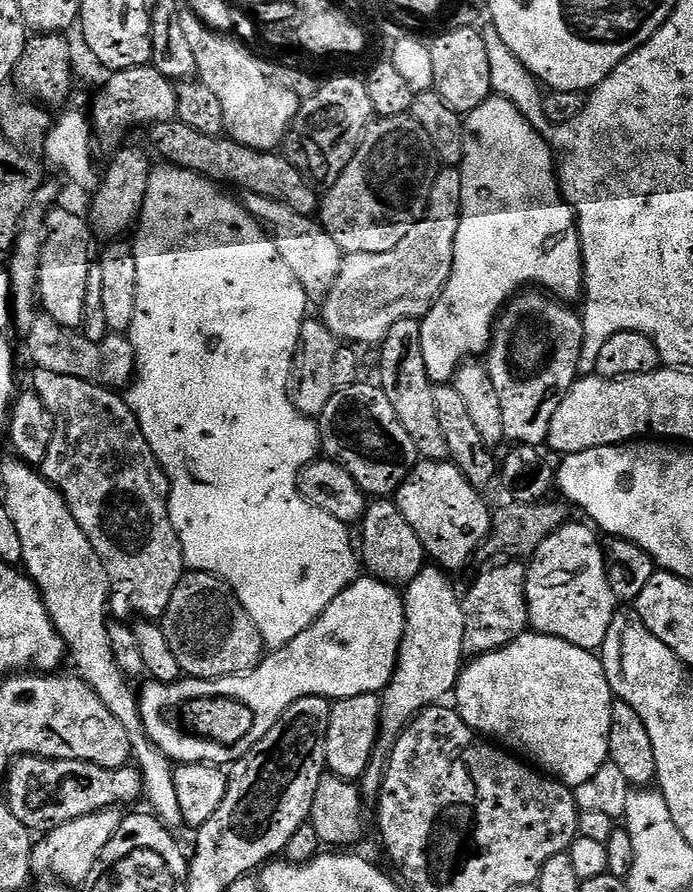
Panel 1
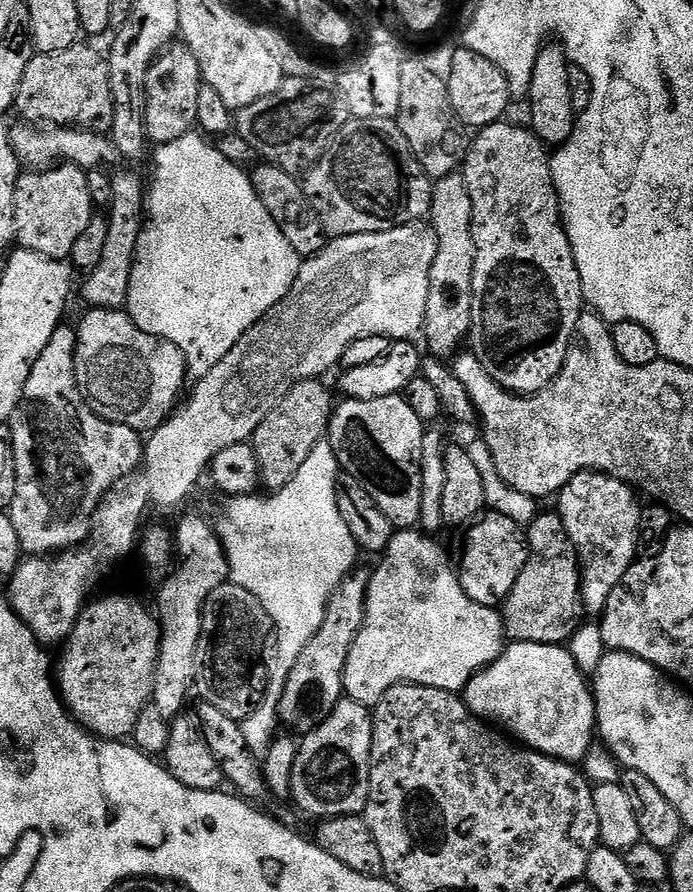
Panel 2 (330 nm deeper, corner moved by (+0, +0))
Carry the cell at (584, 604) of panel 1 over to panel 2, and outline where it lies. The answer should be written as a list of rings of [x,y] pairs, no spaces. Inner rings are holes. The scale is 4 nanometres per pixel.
[[[580,472],[558,494],[558,515],[564,524],[564,535],[572,543],[580,566],[580,599],[585,613],[603,613],[614,586],[622,582],[626,570],[637,559],[642,504],[635,495],[624,481],[605,472]]]

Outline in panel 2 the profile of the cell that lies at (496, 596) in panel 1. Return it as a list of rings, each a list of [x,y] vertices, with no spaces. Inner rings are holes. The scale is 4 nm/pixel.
[[[537,515],[536,519],[527,525],[526,543],[528,560],[524,564],[522,574],[518,574],[518,582],[514,584],[514,590],[510,590],[502,605],[505,633],[516,642],[567,645],[582,623],[580,566],[576,553],[572,551],[572,543],[564,535],[564,524],[560,521],[559,515]]]

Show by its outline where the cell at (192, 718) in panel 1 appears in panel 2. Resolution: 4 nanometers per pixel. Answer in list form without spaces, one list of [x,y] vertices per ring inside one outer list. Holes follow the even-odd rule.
[[[400,530],[392,537],[392,541],[388,543],[387,548],[382,553],[380,565],[377,566],[376,572],[371,573],[368,582],[368,597],[366,598],[366,614],[362,622],[362,630],[358,630],[358,638],[354,638],[354,646],[350,646],[350,654],[348,655],[348,667],[344,674],[344,686],[346,696],[349,700],[357,700],[359,704],[365,706],[375,706],[380,703],[380,699],[385,696],[388,691],[399,684],[425,684],[431,688],[438,690],[446,690],[447,692],[463,693],[464,687],[476,677],[484,668],[489,668],[492,663],[505,650],[506,633],[504,630],[504,617],[496,608],[487,608],[478,602],[474,602],[466,594],[466,590],[462,590],[462,582],[460,581],[459,571],[454,567],[454,560],[444,553],[444,548],[440,544],[435,544],[431,540],[431,535],[425,534],[420,530]]]

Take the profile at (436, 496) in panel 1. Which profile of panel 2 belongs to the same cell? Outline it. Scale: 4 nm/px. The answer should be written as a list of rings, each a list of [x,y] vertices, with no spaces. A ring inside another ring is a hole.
[[[491,510],[485,511],[475,522],[467,525],[464,545],[458,556],[458,571],[462,590],[474,602],[487,608],[503,605],[510,590],[518,582],[518,574],[522,574],[524,564],[528,560],[528,545],[521,525],[510,518]]]

